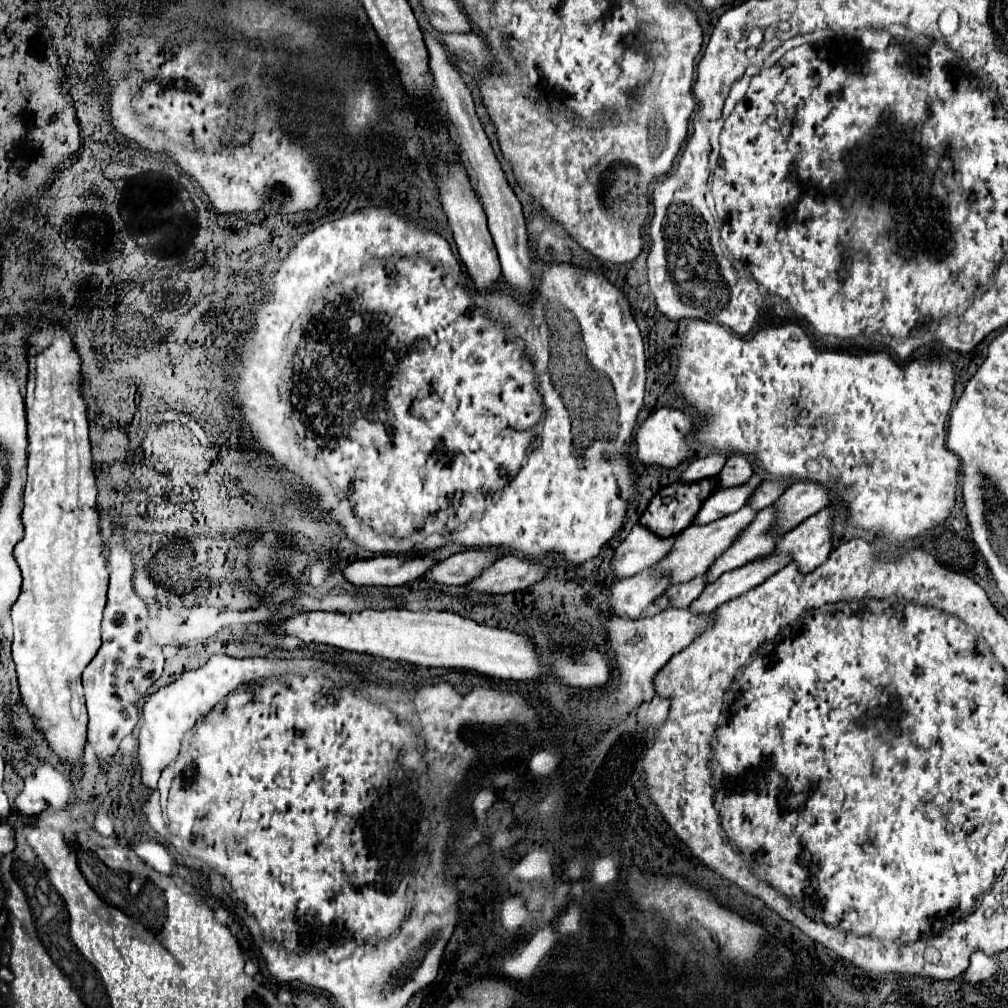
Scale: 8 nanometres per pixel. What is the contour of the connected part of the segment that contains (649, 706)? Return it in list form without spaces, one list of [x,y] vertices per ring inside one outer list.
[[[654,697],[650,703],[642,703],[636,717],[638,717],[638,725],[640,727],[652,727],[656,729],[658,725],[662,725],[666,721],[666,715],[668,715],[668,699],[662,699],[662,697]]]

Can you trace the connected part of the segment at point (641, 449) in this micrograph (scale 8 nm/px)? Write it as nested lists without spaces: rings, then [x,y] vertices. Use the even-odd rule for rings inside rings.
[[[658,409],[636,433],[638,459],[642,463],[658,463],[676,467],[688,451],[686,435],[692,433],[690,419],[678,409]]]

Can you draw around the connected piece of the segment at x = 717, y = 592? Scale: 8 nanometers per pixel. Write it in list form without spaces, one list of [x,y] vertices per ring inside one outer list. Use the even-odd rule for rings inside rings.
[[[768,555],[740,569],[728,571],[722,577],[718,577],[714,583],[706,585],[702,595],[692,601],[690,611],[696,611],[696,615],[710,615],[720,603],[732,601],[748,593],[750,589],[764,583],[764,579],[768,579],[770,575],[774,575],[774,571],[782,569],[788,563],[790,563],[788,555],[776,555],[776,557]]]

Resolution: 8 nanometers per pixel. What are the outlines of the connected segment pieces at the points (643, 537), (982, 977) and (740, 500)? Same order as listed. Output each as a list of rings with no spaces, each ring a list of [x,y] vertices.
[[[634,525],[612,557],[610,573],[616,579],[638,575],[658,563],[670,551],[674,537],[662,539],[642,525]]]
[[[976,951],[970,957],[970,967],[962,973],[962,981],[964,983],[986,981],[986,979],[994,977],[994,971],[998,969],[998,965],[1000,965],[998,955],[982,955],[980,951]]]
[[[752,475],[752,479],[746,485],[742,485],[742,487],[730,487],[730,489],[714,491],[704,501],[704,505],[700,507],[700,511],[696,513],[694,523],[696,525],[706,525],[706,523],[712,523],[716,519],[722,519],[722,517],[726,517],[726,515],[742,509],[746,505],[748,497],[752,495],[756,483],[760,483],[760,479],[756,475]]]

